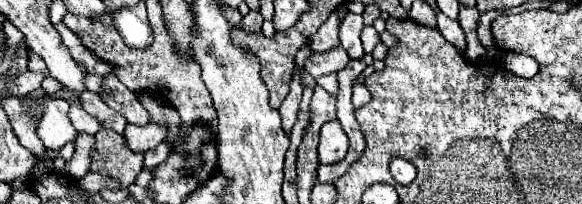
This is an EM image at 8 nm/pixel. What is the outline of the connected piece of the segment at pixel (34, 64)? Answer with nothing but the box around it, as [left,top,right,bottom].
[28,48,48,72]

